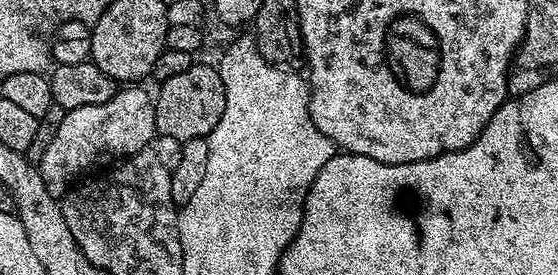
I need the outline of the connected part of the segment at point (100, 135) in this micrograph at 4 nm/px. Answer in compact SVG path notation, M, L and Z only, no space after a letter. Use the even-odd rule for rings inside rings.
M141 86L122 87L108 102L99 102L99 106L79 106L66 111L63 122L55 130L55 138L51 138L51 146L47 146L39 161L41 177L50 194L60 198L74 181L86 175L88 168L142 152L154 143L153 136L157 135L154 97L150 93L148 96Z

